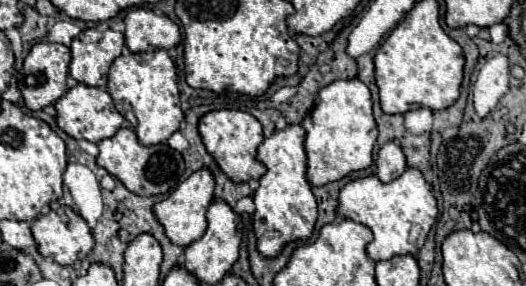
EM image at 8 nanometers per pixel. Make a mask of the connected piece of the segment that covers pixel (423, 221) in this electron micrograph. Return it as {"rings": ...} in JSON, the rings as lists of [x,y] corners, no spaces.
{"rings":[[[407,169],[399,179],[381,183],[375,175],[349,181],[339,193],[337,215],[367,225],[373,231],[373,241],[367,245],[367,255],[377,261],[389,261],[397,255],[417,257],[429,229],[437,219],[437,201],[431,185],[417,169]]]}

